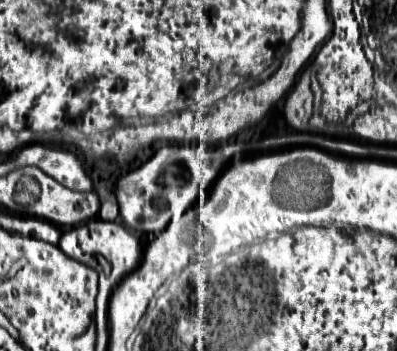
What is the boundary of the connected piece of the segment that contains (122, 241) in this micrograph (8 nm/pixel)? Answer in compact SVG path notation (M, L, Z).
M89 220L81 226L75 226L67 232L63 232L61 240L59 240L59 248L73 260L79 260L91 268L95 268L99 272L99 294L97 294L97 302L109 302L111 292L115 290L115 286L119 286L119 282L131 274L139 262L141 262L141 248L139 248L139 240L135 238L135 234L119 224L119 222L105 222L105 220Z

